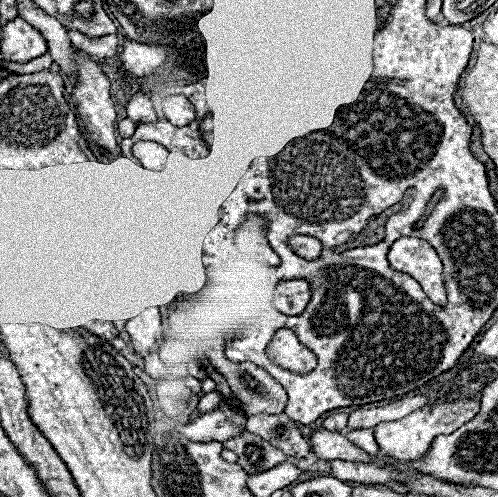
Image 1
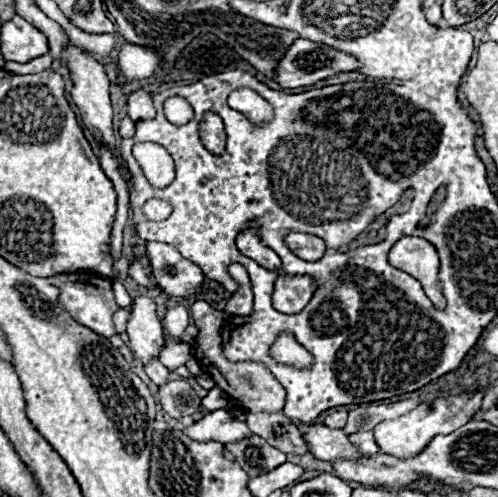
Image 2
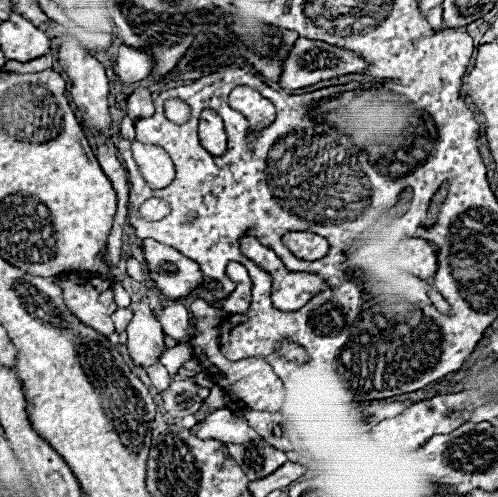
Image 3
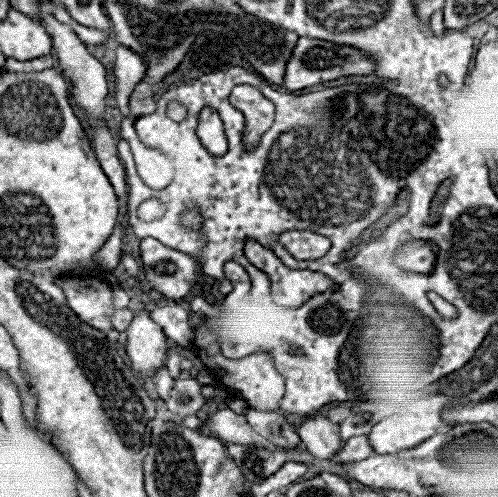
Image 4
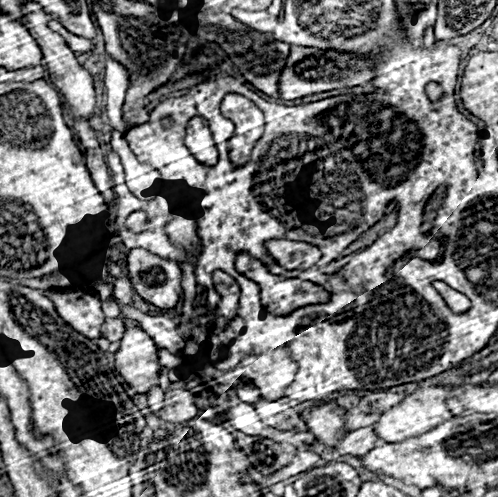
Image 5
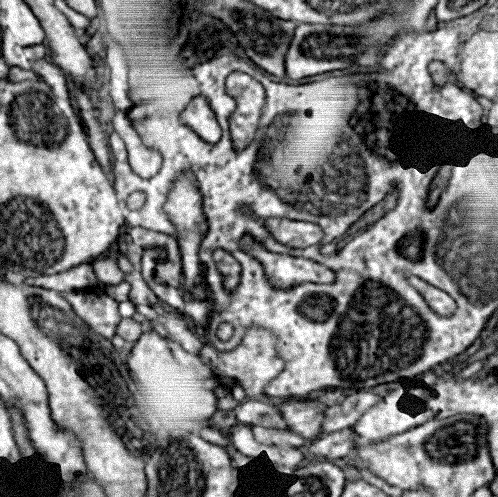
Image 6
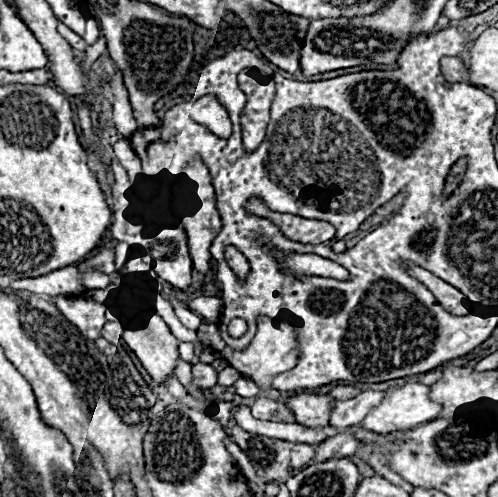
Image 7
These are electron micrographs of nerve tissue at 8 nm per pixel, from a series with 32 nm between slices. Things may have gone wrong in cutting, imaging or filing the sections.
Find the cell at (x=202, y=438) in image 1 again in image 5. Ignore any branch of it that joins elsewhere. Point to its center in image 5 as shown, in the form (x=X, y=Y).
(x=245, y=418)

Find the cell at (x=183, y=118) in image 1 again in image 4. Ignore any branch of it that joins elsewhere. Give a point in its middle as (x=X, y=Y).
(x=177, y=112)

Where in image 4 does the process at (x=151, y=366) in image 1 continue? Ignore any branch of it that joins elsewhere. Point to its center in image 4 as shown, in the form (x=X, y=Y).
(x=164, y=382)

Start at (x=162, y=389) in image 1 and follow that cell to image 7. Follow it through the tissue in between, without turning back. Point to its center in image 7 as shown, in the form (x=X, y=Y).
(x=205, y=377)

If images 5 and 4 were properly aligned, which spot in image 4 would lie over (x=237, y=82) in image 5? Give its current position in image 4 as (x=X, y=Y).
(x=247, y=72)

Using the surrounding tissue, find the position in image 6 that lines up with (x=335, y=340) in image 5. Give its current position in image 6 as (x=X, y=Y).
(x=318, y=339)

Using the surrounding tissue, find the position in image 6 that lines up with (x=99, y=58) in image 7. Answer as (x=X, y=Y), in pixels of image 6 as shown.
(x=97, y=33)

